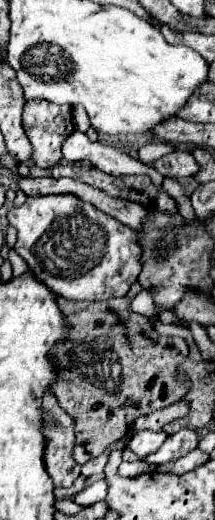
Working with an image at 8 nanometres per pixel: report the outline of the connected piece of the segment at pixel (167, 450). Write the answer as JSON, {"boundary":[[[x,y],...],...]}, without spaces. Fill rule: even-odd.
{"boundary":[[[181,429],[177,435],[169,435],[167,441],[153,453],[153,457],[149,457],[149,463],[169,463],[169,461],[177,461],[177,457],[187,455],[189,451],[197,449],[199,439],[197,439],[197,431],[193,429]]]}

